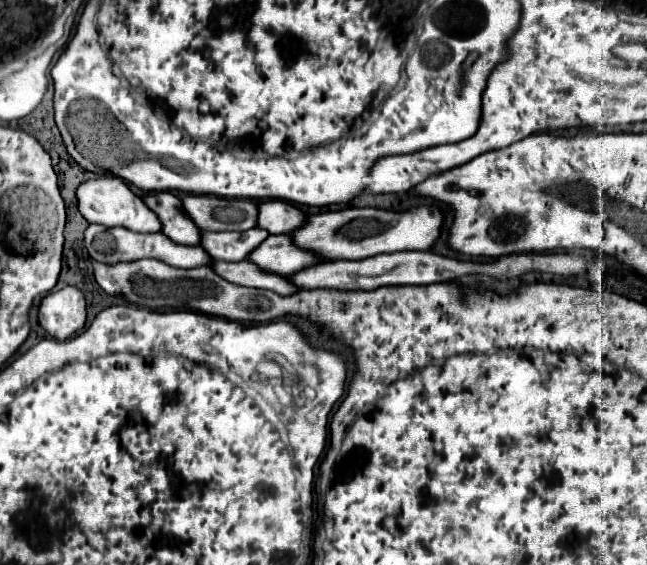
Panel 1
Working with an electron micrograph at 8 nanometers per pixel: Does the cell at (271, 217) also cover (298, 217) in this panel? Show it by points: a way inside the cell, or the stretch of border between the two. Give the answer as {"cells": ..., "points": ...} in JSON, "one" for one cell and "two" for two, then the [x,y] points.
{"cells":"one","points":[[284,216]]}

